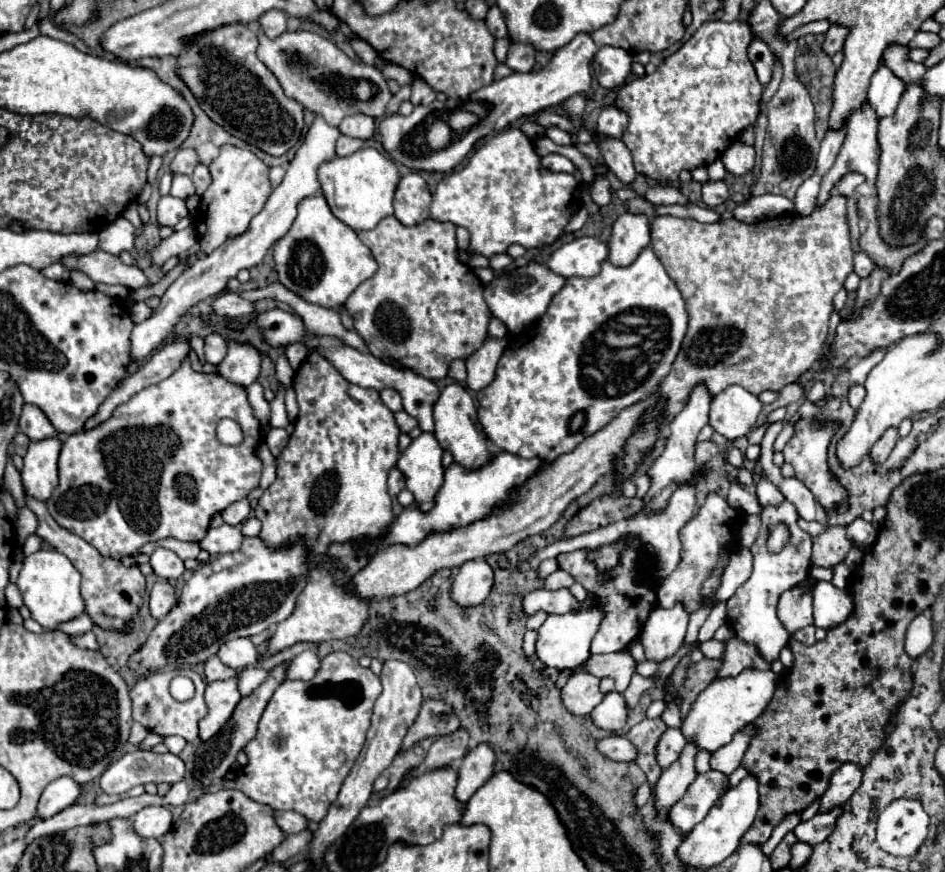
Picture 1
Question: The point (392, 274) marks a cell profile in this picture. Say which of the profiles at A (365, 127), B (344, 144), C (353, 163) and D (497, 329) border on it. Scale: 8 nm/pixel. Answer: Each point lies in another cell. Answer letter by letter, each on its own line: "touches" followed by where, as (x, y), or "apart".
A: apart
B: apart
C: touches (376, 225)
D: touches (487, 327)

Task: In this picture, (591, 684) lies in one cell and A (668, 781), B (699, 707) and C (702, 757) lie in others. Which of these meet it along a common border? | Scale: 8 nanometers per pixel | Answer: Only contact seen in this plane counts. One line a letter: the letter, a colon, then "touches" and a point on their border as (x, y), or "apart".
A: apart
B: apart
C: apart

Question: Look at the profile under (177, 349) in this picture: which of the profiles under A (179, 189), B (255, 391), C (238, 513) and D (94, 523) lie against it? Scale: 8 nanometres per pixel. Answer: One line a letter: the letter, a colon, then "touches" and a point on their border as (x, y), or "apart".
A: apart
B: apart
C: apart
D: touches (134, 394)

